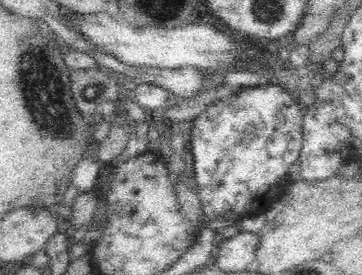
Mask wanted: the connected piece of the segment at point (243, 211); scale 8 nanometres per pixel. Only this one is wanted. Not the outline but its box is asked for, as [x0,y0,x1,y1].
[189,85,303,228]

